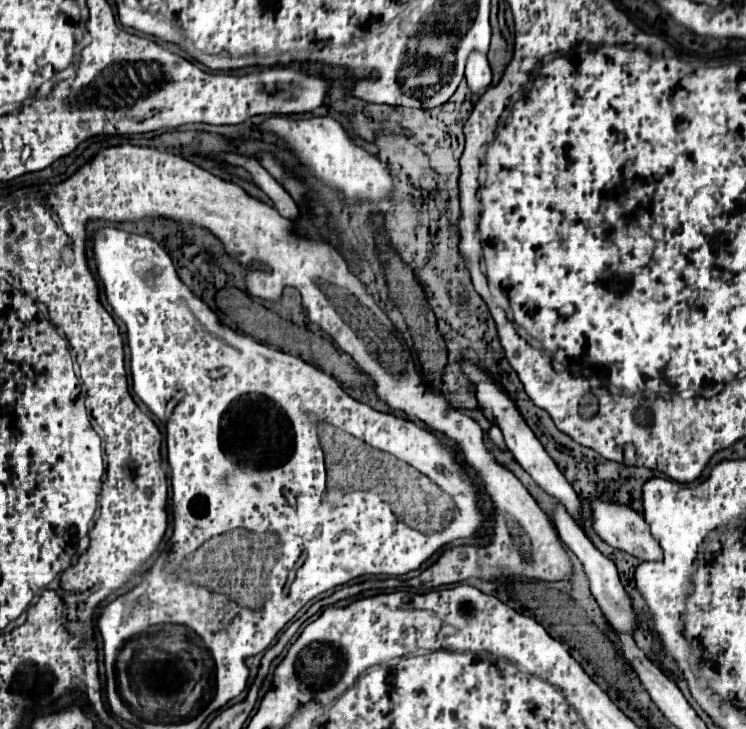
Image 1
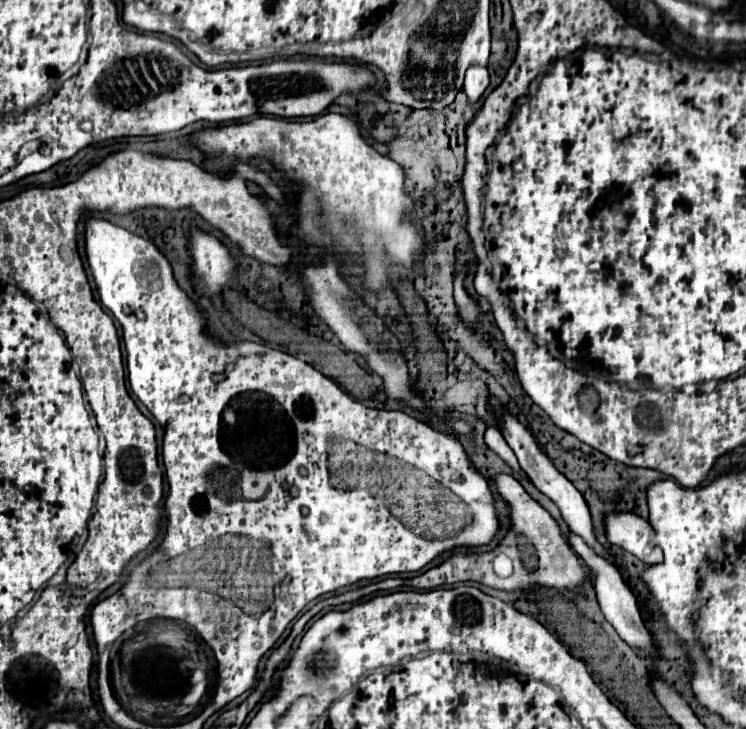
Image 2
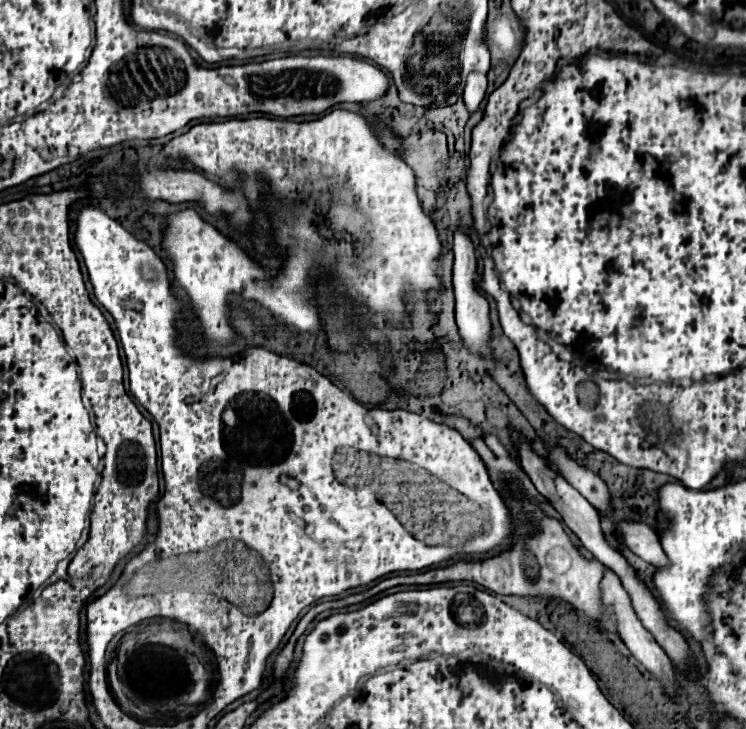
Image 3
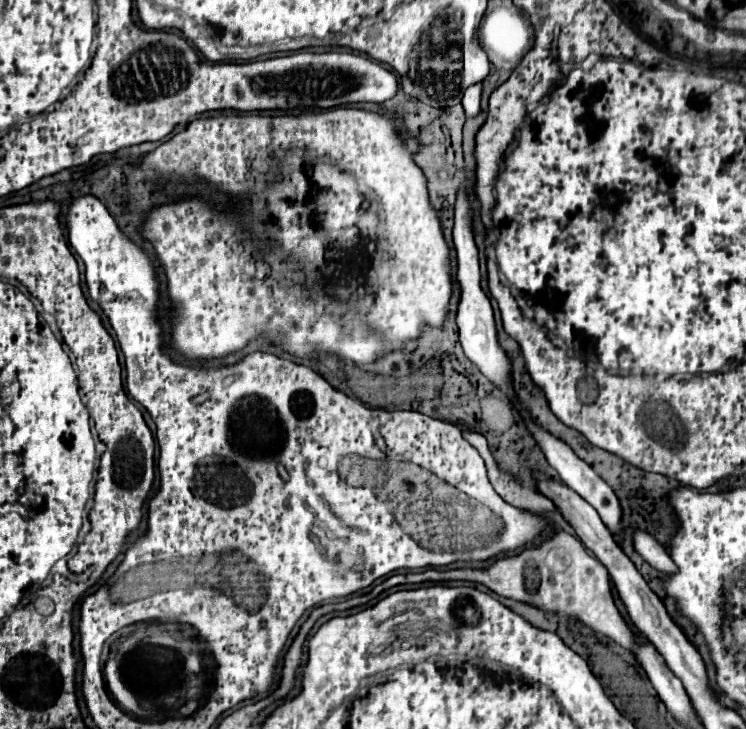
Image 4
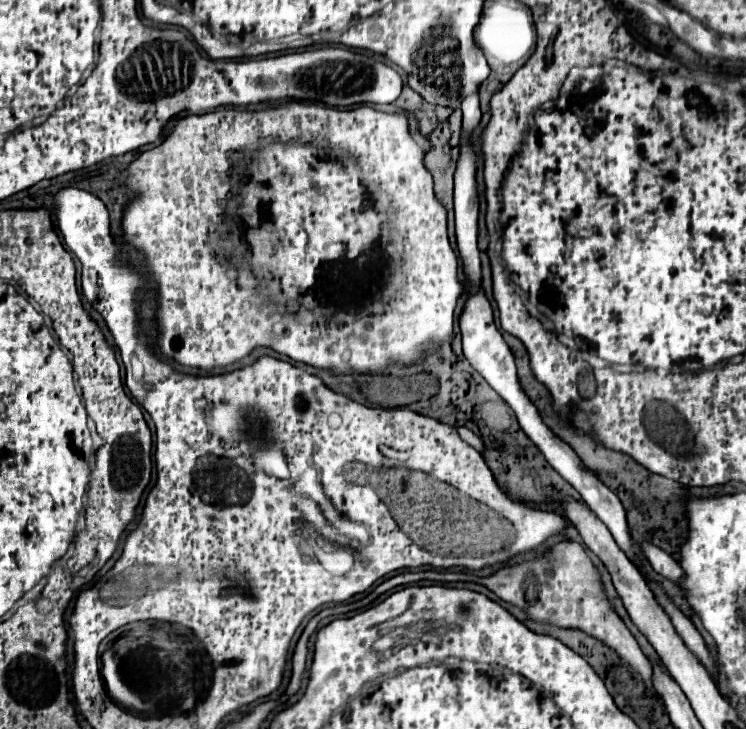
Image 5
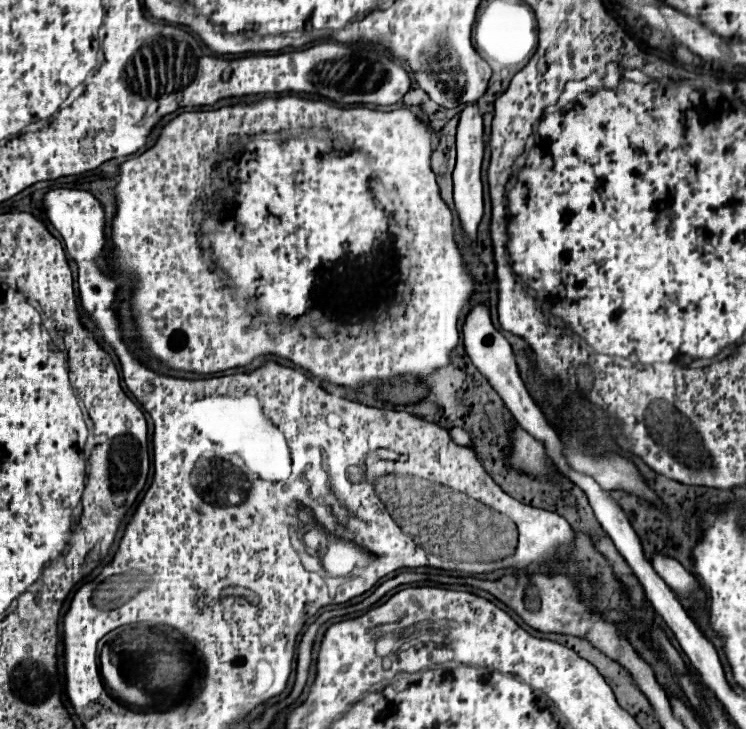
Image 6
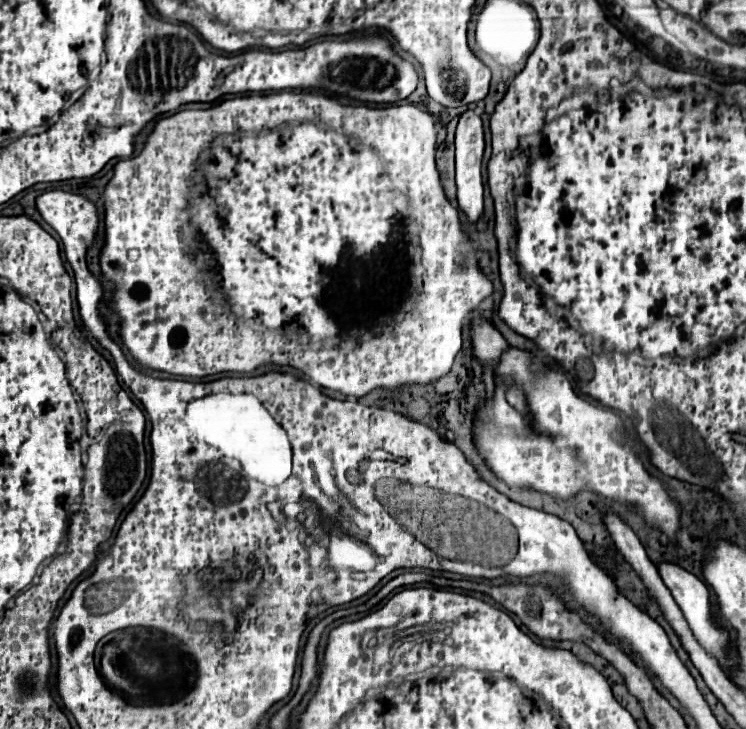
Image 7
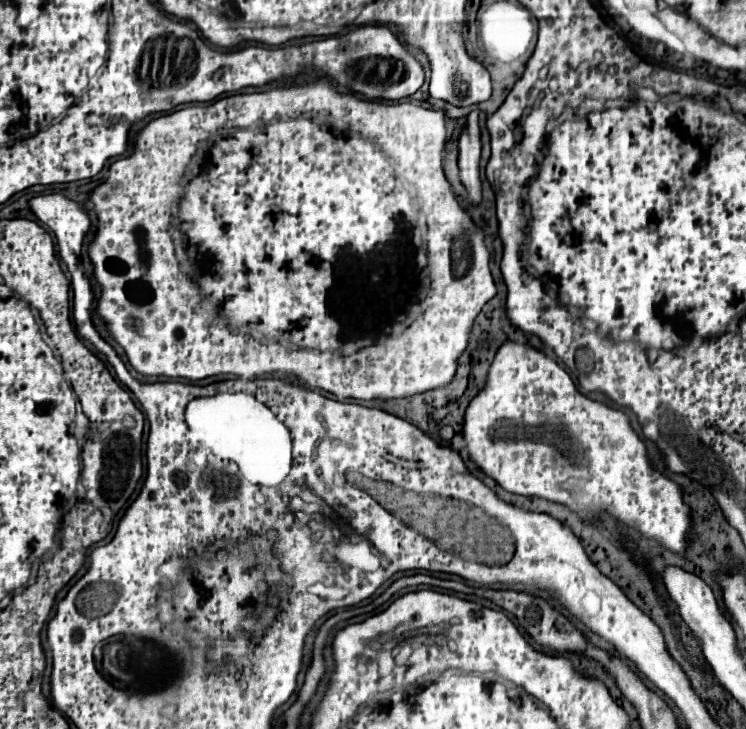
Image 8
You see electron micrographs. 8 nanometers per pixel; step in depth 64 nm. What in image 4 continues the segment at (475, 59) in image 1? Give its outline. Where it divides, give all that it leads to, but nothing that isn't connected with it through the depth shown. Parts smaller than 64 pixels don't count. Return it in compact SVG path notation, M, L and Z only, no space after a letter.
M482 82L472 84L472 88L468 88L464 92L462 106L464 106L464 112L466 112L468 118L472 118L472 116L476 116L480 112L480 96L482 96Z

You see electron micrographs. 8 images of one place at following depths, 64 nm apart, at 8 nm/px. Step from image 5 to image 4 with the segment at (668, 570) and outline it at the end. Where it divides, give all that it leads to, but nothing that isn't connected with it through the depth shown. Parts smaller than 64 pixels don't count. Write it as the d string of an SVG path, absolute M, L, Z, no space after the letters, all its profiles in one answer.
M636 530L632 534L632 542L634 542L634 550L656 570L660 572L666 572L666 574L672 574L676 572L676 564L672 562L672 558L668 556L668 552L664 550L664 546L648 532L642 532L642 530Z

